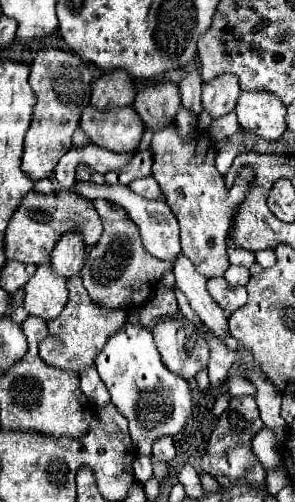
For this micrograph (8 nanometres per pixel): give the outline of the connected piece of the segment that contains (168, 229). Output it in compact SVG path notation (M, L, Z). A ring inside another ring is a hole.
M77 181L75 183L75 193L77 195L83 195L85 199L107 199L115 205L121 205L129 217L139 225L141 229L141 239L143 239L143 245L145 249L155 255L157 259L163 259L163 261L173 261L179 251L181 251L181 245L179 245L179 225L177 225L177 219L175 215L171 213L171 209L167 207L165 199L161 201L149 201L133 191L129 191L129 185L97 185L97 183L89 183L89 181Z

